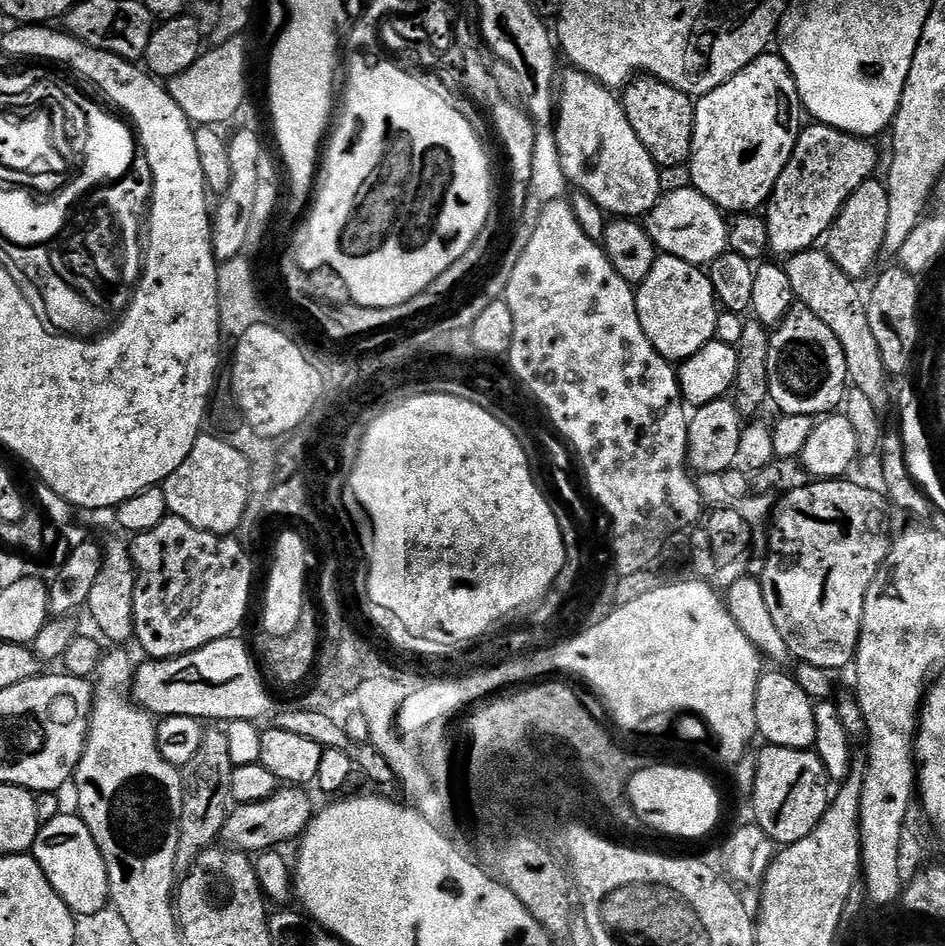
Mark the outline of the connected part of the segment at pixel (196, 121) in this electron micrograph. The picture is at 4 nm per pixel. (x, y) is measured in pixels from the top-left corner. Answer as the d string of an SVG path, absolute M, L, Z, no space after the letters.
M236 36L230 42L209 47L180 76L167 81L168 93L178 102L188 119L196 126L224 126L236 116L236 111L248 96L248 48L244 36Z

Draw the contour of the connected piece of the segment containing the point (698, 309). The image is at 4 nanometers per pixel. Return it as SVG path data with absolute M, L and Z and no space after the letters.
M663 254L657 255L654 270L635 289L636 309L642 322L646 338L670 362L683 362L702 346L706 346L716 335L718 301L708 273L703 267L682 262Z

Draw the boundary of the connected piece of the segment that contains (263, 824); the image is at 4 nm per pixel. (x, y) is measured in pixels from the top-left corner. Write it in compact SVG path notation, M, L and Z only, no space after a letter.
M280 786L273 796L262 802L236 804L229 811L224 828L220 832L220 840L227 847L245 854L276 850L281 847L279 844L284 844L287 840L299 841L314 815L312 800L304 792L307 791L300 786Z

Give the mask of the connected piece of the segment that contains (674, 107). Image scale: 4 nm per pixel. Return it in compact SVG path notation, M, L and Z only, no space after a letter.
M640 74L623 89L622 103L634 134L648 148L654 162L661 169L687 165L692 159L692 135L696 121L696 105L693 97L682 90L662 82L656 76Z

